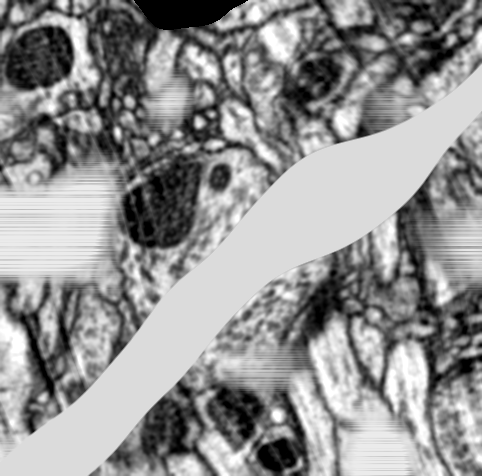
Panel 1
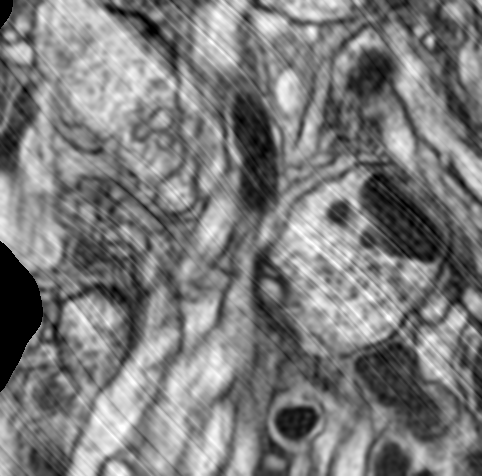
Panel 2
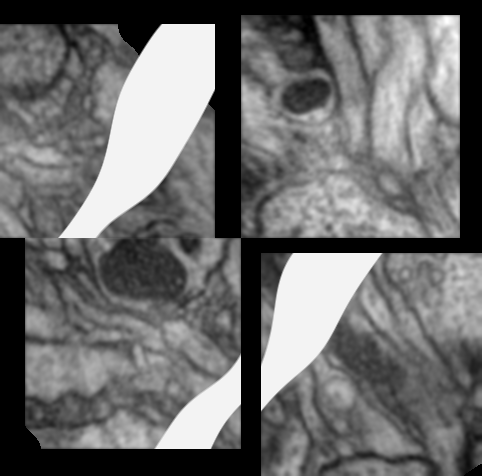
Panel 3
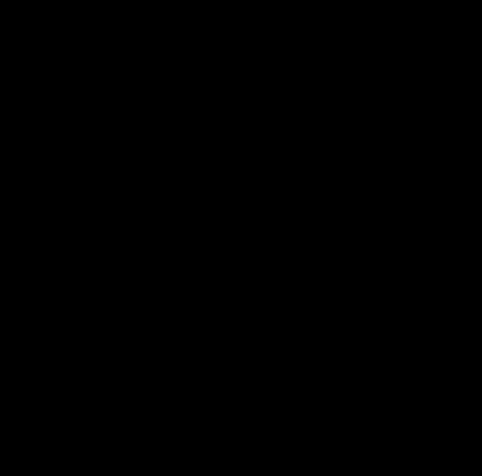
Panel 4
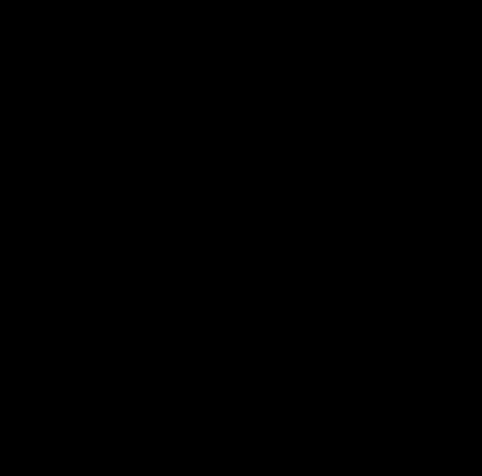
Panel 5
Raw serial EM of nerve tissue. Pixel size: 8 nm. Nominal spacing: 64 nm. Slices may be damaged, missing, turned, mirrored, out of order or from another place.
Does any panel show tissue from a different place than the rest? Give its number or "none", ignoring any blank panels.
none

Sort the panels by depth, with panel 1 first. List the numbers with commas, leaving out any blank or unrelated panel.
1, 3, 2

